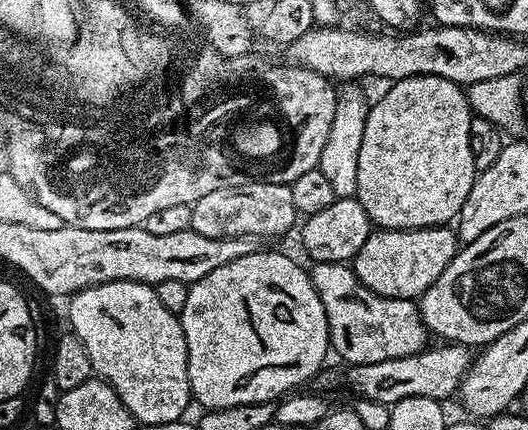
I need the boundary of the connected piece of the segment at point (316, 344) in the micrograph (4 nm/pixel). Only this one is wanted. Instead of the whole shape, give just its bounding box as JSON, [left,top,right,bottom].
[181,250,329,410]

